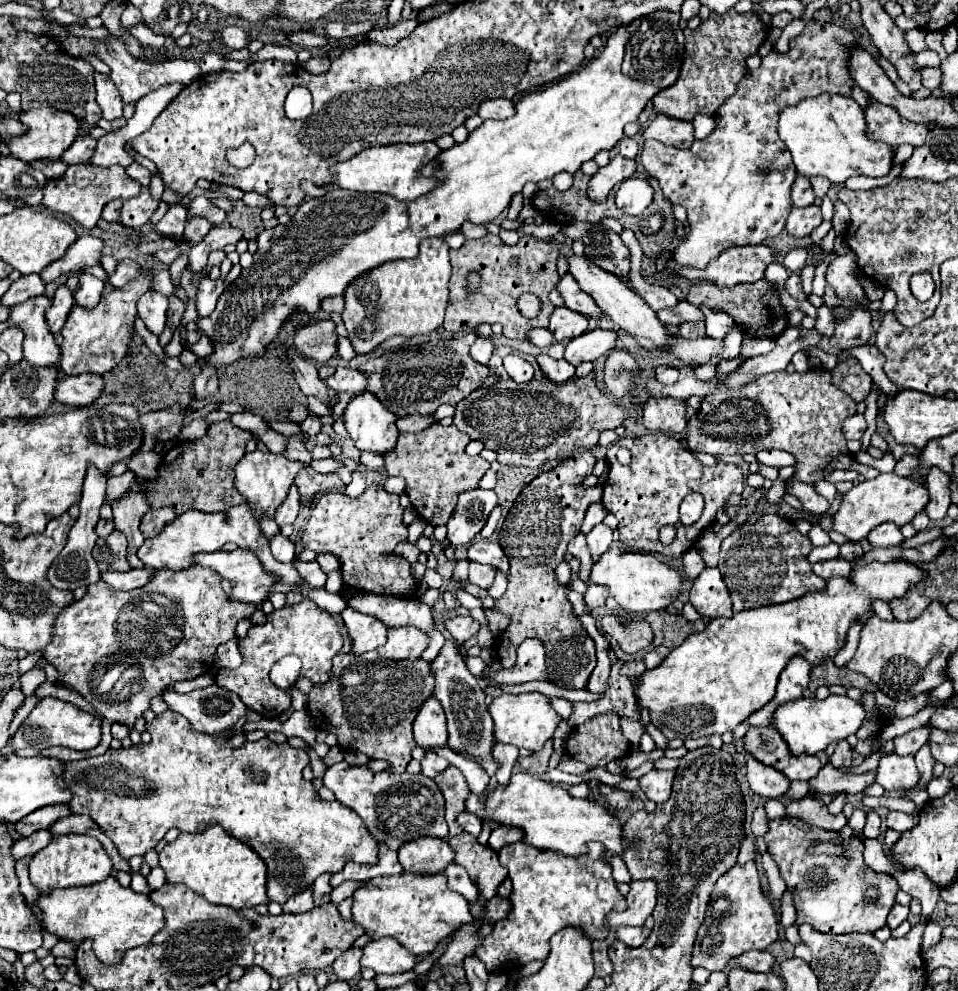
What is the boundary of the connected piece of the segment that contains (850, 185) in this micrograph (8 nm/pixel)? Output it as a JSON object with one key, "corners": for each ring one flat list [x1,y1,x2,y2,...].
{"corners":[[903,163,897,164,890,171,890,174,880,178,871,178,867,176,851,177,845,182,845,187,850,190,869,190,871,188,885,186,899,176,902,167]]}

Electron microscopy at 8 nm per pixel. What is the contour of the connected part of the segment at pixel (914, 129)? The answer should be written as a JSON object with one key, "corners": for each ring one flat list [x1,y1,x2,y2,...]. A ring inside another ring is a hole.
{"corners":[[869,98,869,104,865,108,865,120,867,120,867,138,879,140,885,144,891,144,891,148,897,148,901,144,911,144,913,148,919,148,925,144,927,138,927,126,915,124,889,104,879,104,875,98]]}

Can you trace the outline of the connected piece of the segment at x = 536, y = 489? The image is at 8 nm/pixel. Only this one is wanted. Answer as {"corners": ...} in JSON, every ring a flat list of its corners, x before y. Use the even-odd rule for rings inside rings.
{"corners":[[577,450,577,452,573,452,571,458,563,460,557,468,533,478,519,492,515,504,511,506,509,514,505,516,503,528,499,530,499,544,505,552,505,556,509,558,511,568,509,568,509,588,501,598,495,600,493,610,509,616,511,622,497,642,497,658,499,658,503,668,513,668,517,646,525,638,539,638,539,640,543,640,543,644,547,648,547,672,551,672,551,676,555,676,553,684,563,686,563,688,571,688,571,690,585,688,589,684,591,672,595,670,595,644,589,638,589,634,583,630,579,618,575,616,573,606,567,600,567,588,555,580,555,568,559,562,563,562,563,556,567,554,567,544,581,530,587,506,591,502,599,502,602,499,602,485,596,485,595,488,589,488,589,490,581,488,583,478,591,474,593,466,595,466,593,452,591,450]]}

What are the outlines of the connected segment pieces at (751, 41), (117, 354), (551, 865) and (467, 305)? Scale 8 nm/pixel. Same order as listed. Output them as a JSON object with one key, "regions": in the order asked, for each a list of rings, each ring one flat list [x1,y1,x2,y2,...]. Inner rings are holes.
{"regions":[[[732,8,719,16,711,14,705,22,701,22,695,30,685,28,685,56,679,72,679,80,657,92,653,96,653,104,657,112,663,112,671,118,693,120,695,114,715,114,717,108,735,94,739,80,747,74,745,60,747,56,757,54,757,48,767,38,767,26,759,20,755,12,739,14]],[[141,274,137,280,131,284,113,290,107,294,93,310,85,310,81,306,73,306,69,312,69,318,65,326,61,328,61,370,65,374,83,374,83,372,93,372,93,374,105,374,109,372,129,350,131,342,131,328,135,320,135,304,141,294,151,290,151,278]],[[523,842,507,844,499,850,499,862,509,870,513,882,511,916,499,920,493,932,483,938,475,954,485,962,487,972,515,974,523,964,545,960,549,938,565,926,581,926,589,938,607,936,603,918,611,910,627,908,615,886,611,864,603,862,603,844,589,844,583,856,563,856,559,852,539,852]],[[487,234,479,240,467,240,459,250,451,250,452,274,449,282,451,300,447,306,443,328,447,332,459,334,471,332,479,322,501,324,503,336,517,340,525,340,531,328,547,328,549,316,553,312,553,306,547,296,559,280,559,274,557,270,553,270,551,264,557,262,557,256,559,250,553,242,523,236,517,246,507,246,501,242,499,236,493,234],[513,256,519,258,521,262,519,268,512,265],[469,270,477,270,481,274,481,288,475,294,467,294,465,290,465,276],[525,292,541,296,541,312,535,318,525,318,517,308,517,300]]]}

